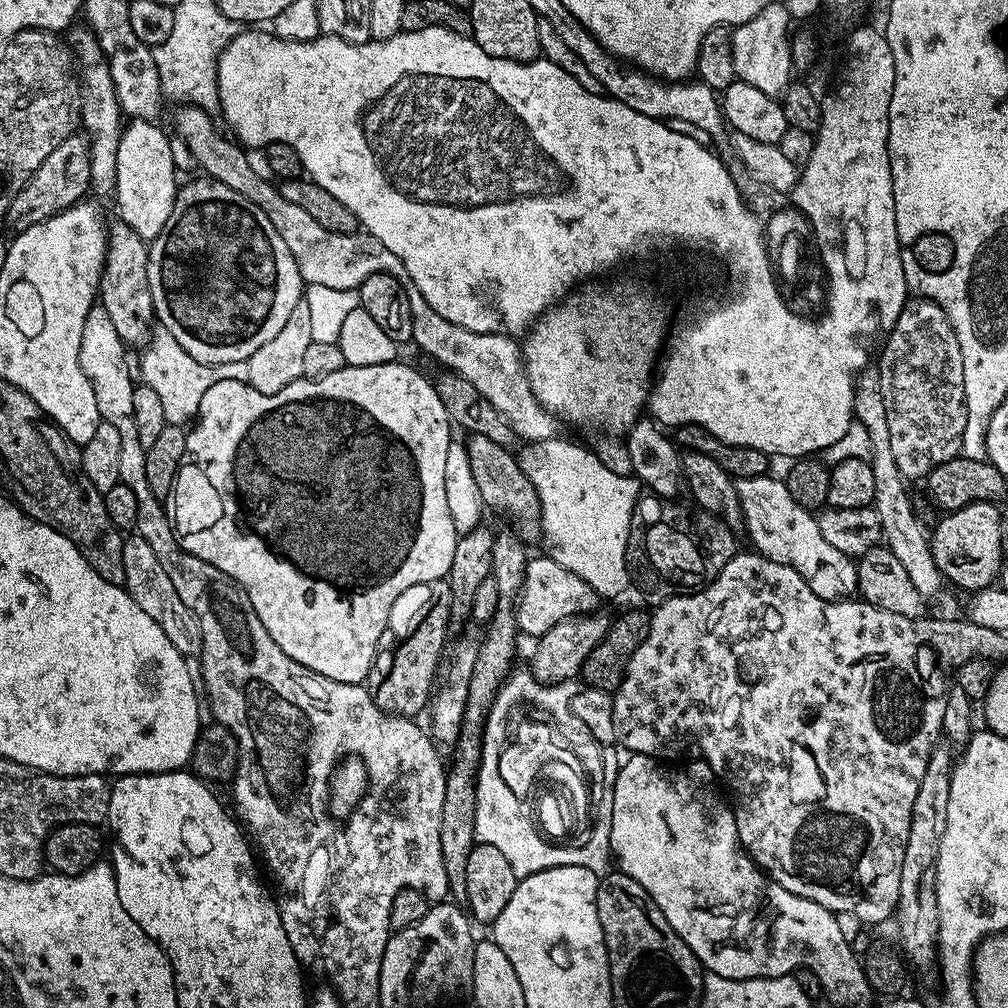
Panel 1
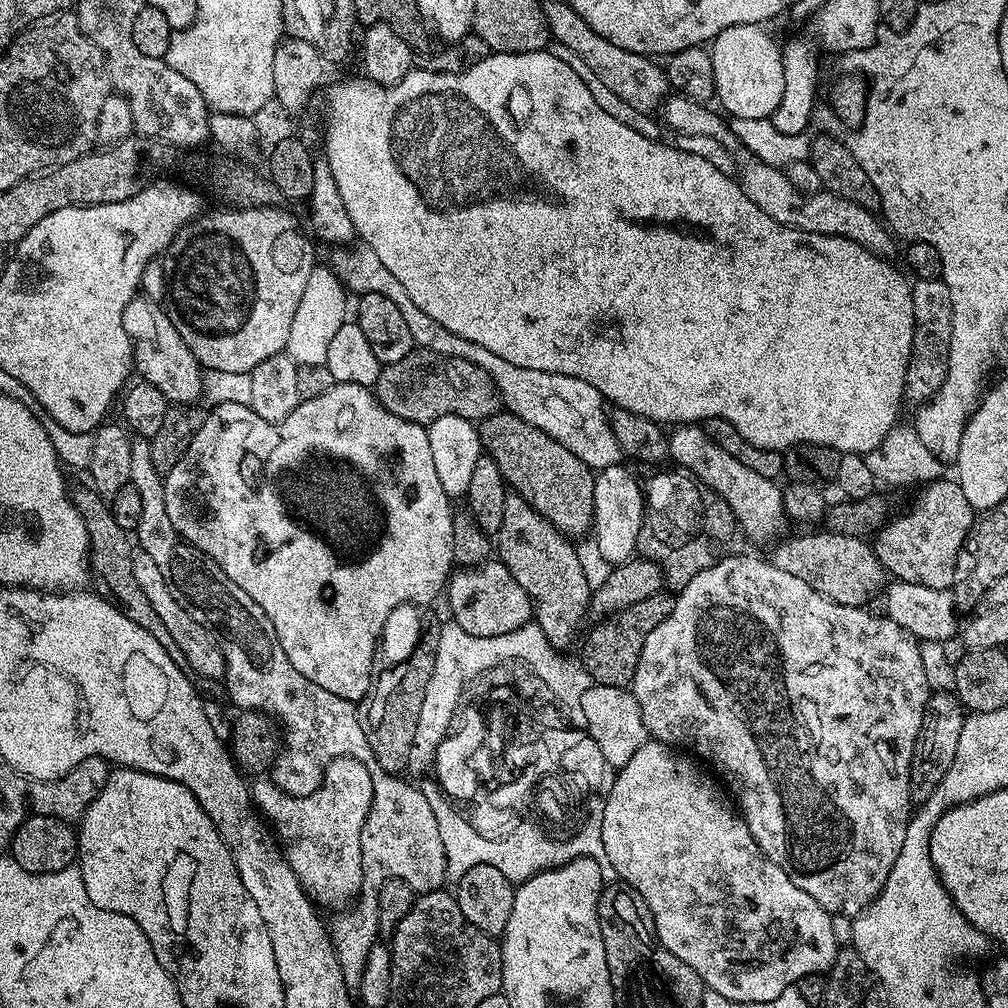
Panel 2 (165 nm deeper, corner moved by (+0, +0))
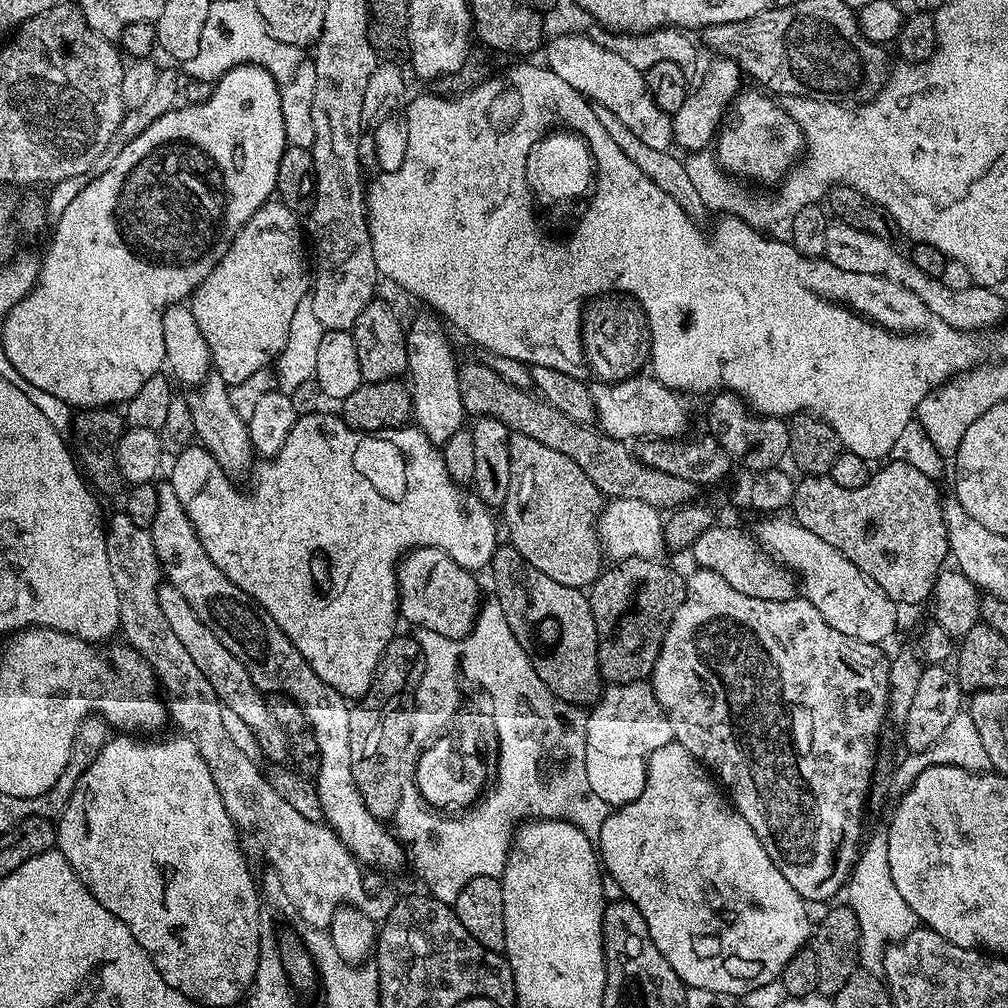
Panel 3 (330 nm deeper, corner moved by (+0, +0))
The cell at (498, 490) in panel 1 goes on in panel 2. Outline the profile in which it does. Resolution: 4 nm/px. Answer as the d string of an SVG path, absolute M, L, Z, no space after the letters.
M510 494L506 498L506 510L502 514L502 526L494 534L494 552L503 564L510 570L514 582L526 590L532 600L534 609L534 623L542 630L542 634L549 640L552 647L557 650L568 650L580 623L590 612L590 601L593 589L586 582L586 574L582 574L584 560L576 553L576 548L571 539L565 536L559 528L542 514L538 514L521 496Z

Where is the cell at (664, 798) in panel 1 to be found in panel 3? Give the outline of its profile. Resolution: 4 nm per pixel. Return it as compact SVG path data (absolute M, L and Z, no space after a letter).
M675 742L666 746L658 746L654 754L650 754L648 759L648 769L646 770L646 786L634 802L624 804L621 808L609 811L606 822L602 822L600 839L598 841L598 856L602 861L602 868L605 873L621 888L623 899L634 902L638 910L642 910L642 918L646 918L646 926L650 930L650 938L654 946L670 962L674 974L687 987L704 987L708 991L724 996L737 996L743 998L748 992L755 990L758 986L764 986L766 983L774 982L780 979L782 970L794 954L798 954L800 948L809 943L810 937L814 932L814 923L807 916L806 901L786 882L786 877L782 875L782 870L774 866L770 854L762 846L758 834L750 830L750 822L742 818L742 814L732 807L727 795L722 791L721 785L710 775L709 769L705 768L700 761L686 750L686 746Z

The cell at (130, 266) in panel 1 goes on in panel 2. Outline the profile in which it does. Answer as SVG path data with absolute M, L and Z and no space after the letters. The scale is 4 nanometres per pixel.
M138 294L126 306L122 314L122 326L126 326L126 334L132 339L134 368L138 376L140 372L139 379L143 383L158 386L164 397L176 406L187 406L201 399L204 372L190 346L182 342L182 334L174 330L174 322L170 322L167 311L159 303Z

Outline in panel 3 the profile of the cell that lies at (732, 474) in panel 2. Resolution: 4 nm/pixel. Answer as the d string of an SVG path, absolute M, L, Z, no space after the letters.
M651 374L629 376L623 382L608 382L594 392L599 427L607 436L623 441L627 441L628 436L662 440L683 437L689 431L688 412L679 399L683 400Z

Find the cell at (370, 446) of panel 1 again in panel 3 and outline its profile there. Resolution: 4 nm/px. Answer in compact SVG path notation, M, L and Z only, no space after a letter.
M321 410L314 414L306 414L299 417L294 422L294 426L290 430L290 438L286 438L286 442L282 446L282 450L278 450L275 456L265 459L264 465L260 469L257 467L256 485L252 488L252 493L247 496L244 492L239 492L235 488L233 477L227 476L226 473L218 466L218 462L203 446L191 446L180 455L177 455L171 462L172 476L170 483L174 486L174 494L178 494L178 502L182 502L182 510L186 510L186 514L190 518L190 522L194 526L194 530L198 534L198 542L202 542L202 550L206 550L206 554L210 554L210 562L214 562L214 566L218 566L218 570L222 570L222 574L226 574L226 578L230 578L230 582L234 582L234 586L238 586L238 590L242 590L252 599L258 606L262 606L262 610L266 610L266 614L270 614L270 618L274 618L274 622L282 630L282 634L286 634L286 638L290 638L290 642L298 650L298 654L302 654L302 658L306 658L306 662L314 670L314 674L318 674L318 678L322 678L322 682L326 682L326 686L330 686L334 690L338 690L338 694L342 694L349 701L355 702L359 696L364 696L372 688L372 679L376 676L376 667L380 664L380 659L384 656L384 651L388 648L388 643L392 640L392 624L388 620L384 620L384 612L395 613L398 608L398 597L396 595L396 570L402 557L411 552L414 548L441 548L446 554L450 554L450 558L454 558L454 562L458 562L460 566L466 569L467 572L473 574L479 573L479 568L487 569L492 563L492 555L496 552L498 541L496 541L496 524L498 528L498 520L494 517L493 509L487 508L482 501L476 497L475 491L469 490L467 487L455 484L450 478L450 474L444 465L444 457L441 449L437 445L430 442L430 438L426 438L426 434L421 432L415 426L405 426L402 428L391 429L387 434L377 434L374 432L358 432L355 428L349 428L339 415L327 416L327 411Z

